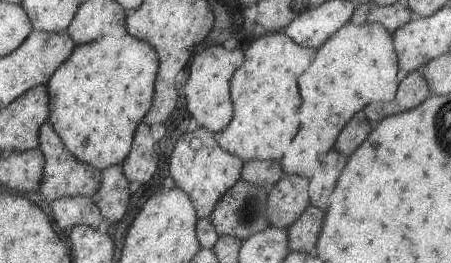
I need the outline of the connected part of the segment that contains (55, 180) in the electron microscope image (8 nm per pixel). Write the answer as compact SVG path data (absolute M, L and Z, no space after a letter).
M50 120L41 126L40 149L47 158L45 177L43 178L40 194L49 204L52 201L69 196L91 197L100 188L101 171L97 167L80 162L73 154L70 154L70 149L65 145L61 134L58 134Z

